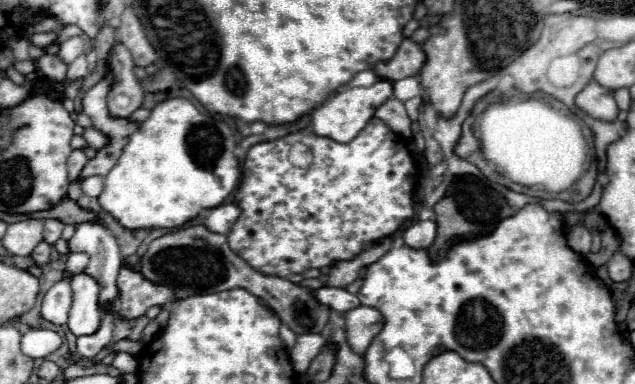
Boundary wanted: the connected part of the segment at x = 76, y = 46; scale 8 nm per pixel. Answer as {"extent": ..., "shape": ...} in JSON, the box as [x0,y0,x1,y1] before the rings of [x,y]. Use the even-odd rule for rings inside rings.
{"extent":[58,36,86,64],"shape":[[[76,36],[76,38],[70,38],[66,42],[60,44],[60,50],[58,50],[58,58],[64,62],[64,64],[72,64],[86,48],[86,40],[84,36]]]}

